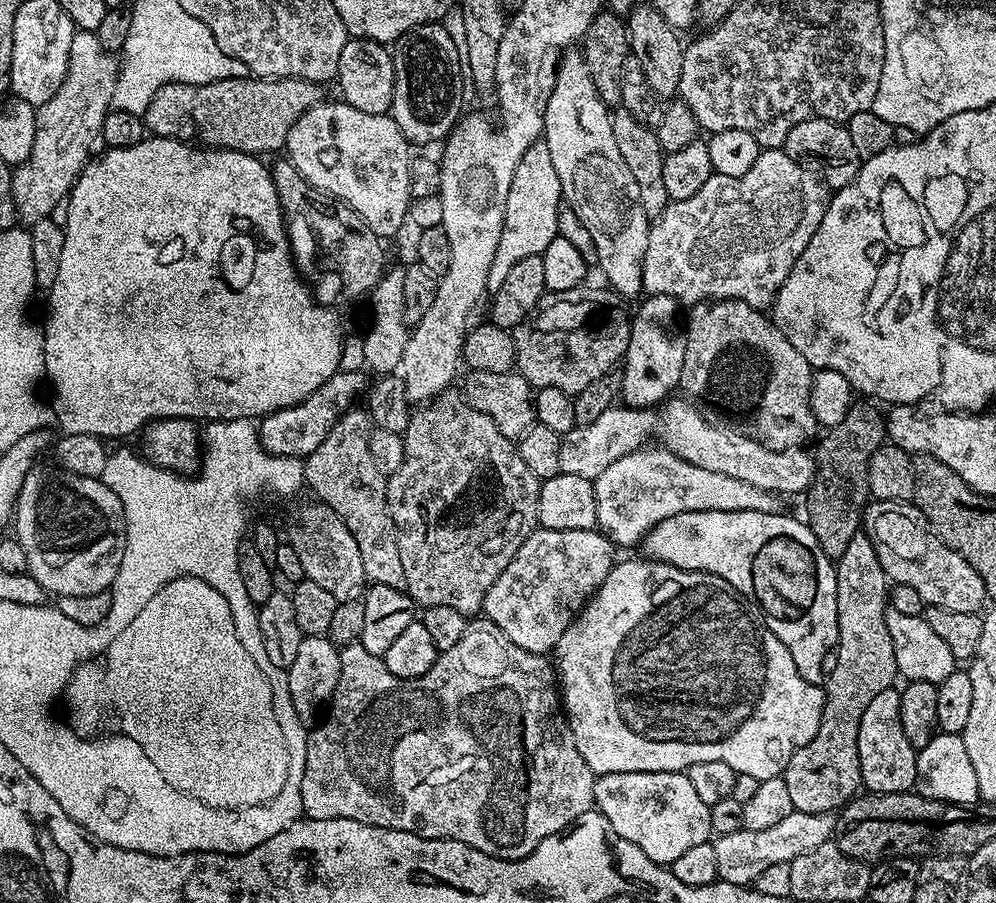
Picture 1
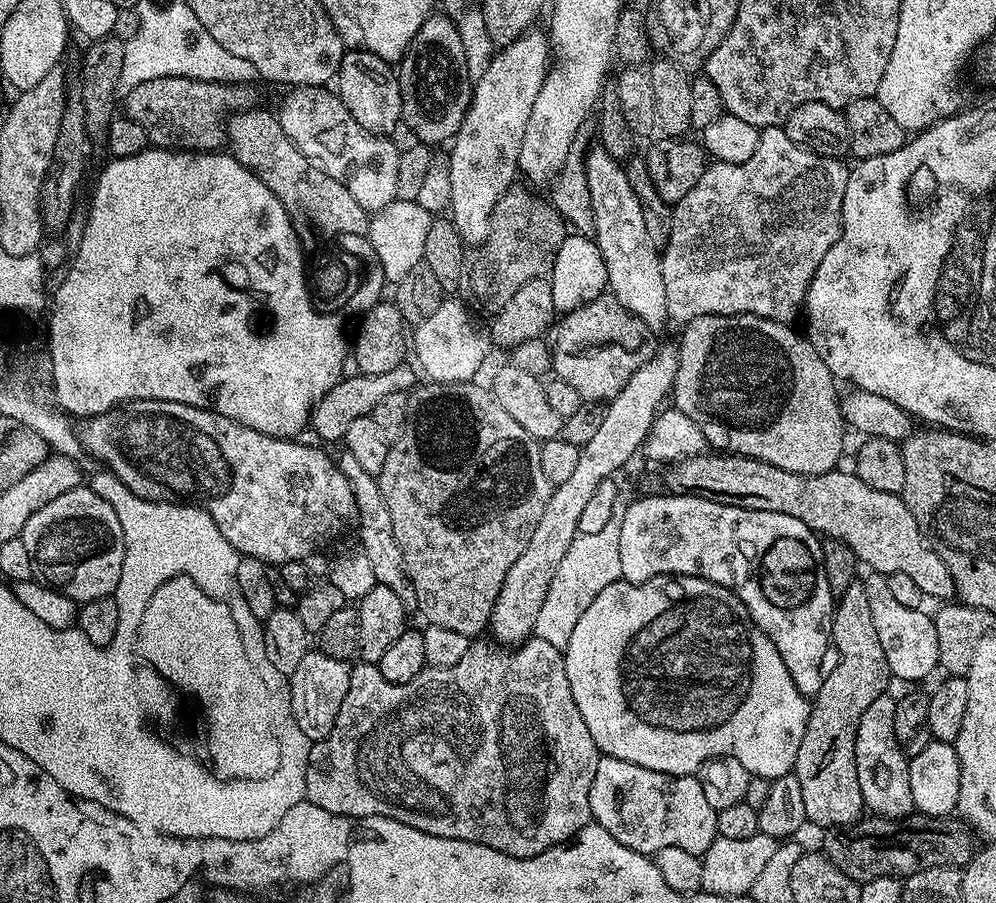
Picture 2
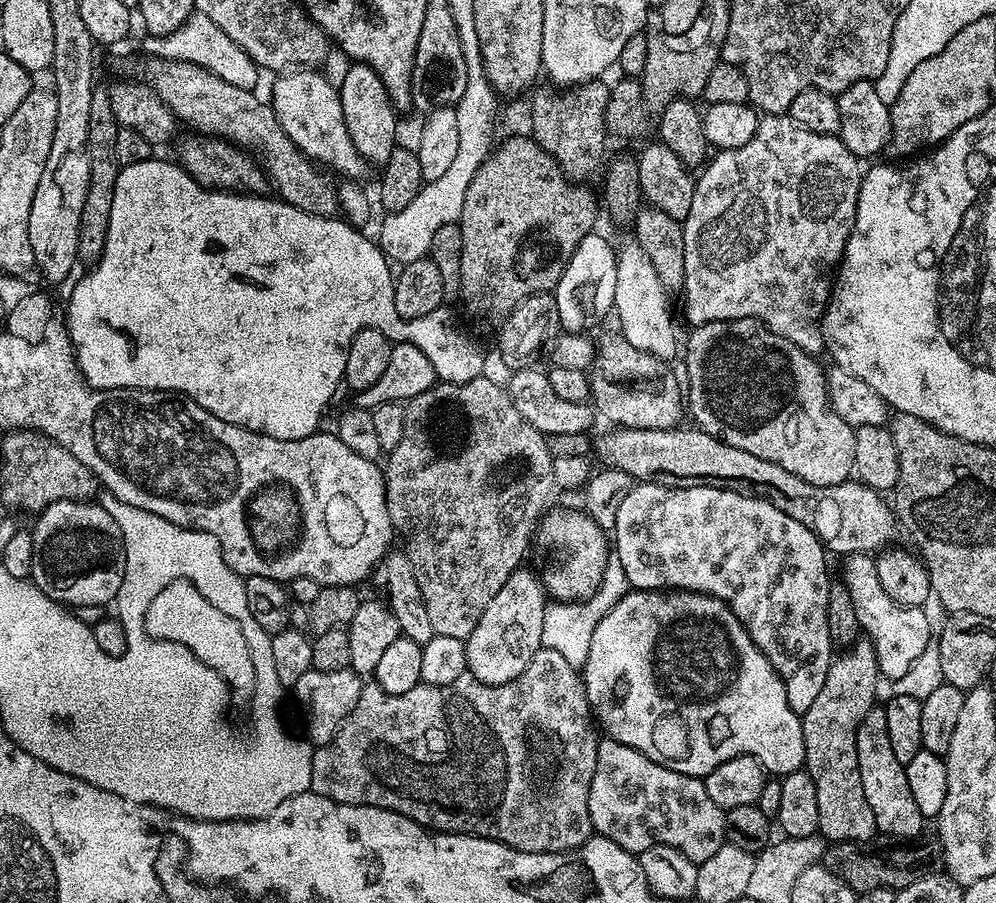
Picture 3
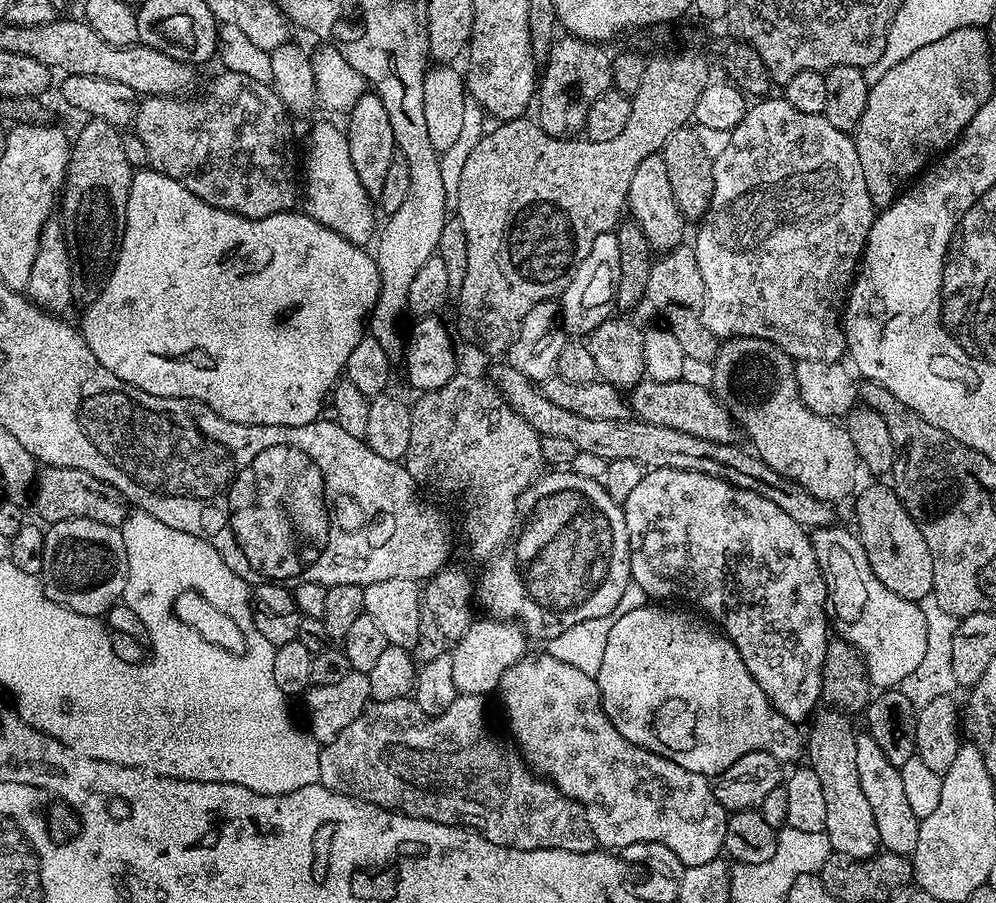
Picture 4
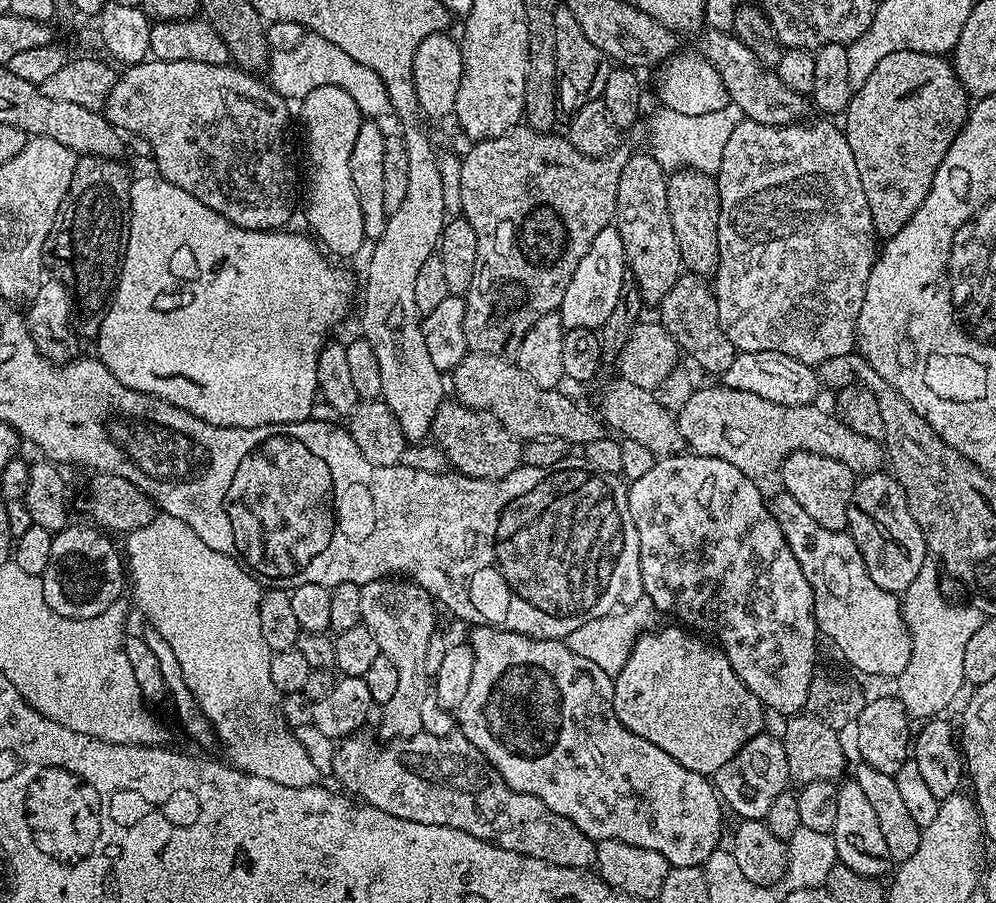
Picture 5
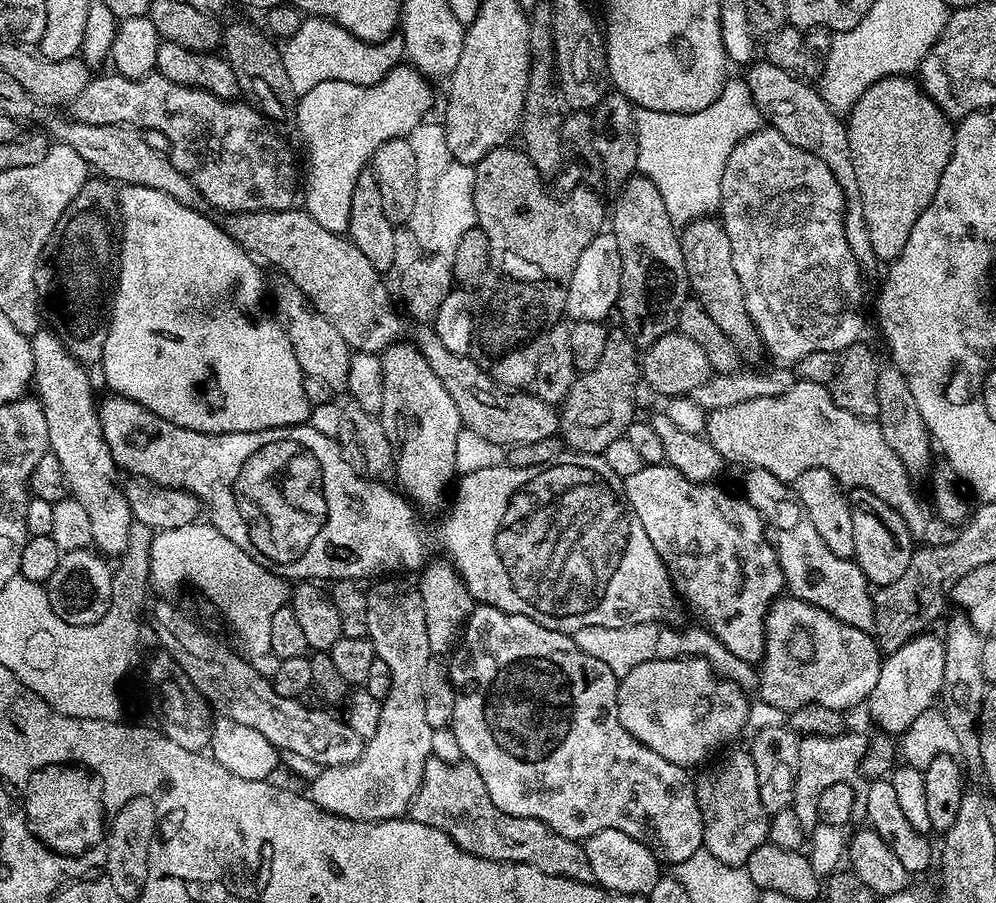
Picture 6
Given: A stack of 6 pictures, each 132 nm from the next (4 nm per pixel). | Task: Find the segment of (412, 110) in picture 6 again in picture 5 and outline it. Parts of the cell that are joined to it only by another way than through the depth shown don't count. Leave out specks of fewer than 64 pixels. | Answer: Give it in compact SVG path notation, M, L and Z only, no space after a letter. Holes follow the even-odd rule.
M318 86L318 90L310 90L303 98L302 107L304 132L308 135L308 176L306 172L302 214L304 212L309 226L317 233L314 233L317 241L327 253L348 258L366 244L362 210L350 178L350 150L354 150L354 138L358 138L362 117L354 98L338 86Z

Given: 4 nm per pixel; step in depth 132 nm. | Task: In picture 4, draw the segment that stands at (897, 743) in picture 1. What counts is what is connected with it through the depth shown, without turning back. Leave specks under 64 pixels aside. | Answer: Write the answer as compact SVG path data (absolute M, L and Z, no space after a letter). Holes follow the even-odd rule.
M857 735L856 745L858 755L854 757L854 766L858 766L858 782L862 782L862 791L870 801L870 810L874 810L874 823L878 826L881 849L899 856L911 857L918 846L918 830L921 821L914 814L914 810L910 810L902 787L902 774L894 766L894 762L890 762L890 758L882 754L882 749L878 746L878 742L874 742L872 736Z

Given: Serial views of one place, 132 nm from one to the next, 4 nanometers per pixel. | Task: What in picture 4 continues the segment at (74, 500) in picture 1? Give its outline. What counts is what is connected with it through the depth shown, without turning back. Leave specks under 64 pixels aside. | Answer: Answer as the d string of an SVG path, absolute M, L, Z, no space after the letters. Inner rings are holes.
M74 518L51 525L44 534L44 553L42 554L42 570L39 579L44 586L46 598L55 604L66 606L78 614L86 614L97 618L103 617L113 604L123 597L128 577L128 555L126 542L122 542L119 528L106 526L102 522L94 522L90 518Z

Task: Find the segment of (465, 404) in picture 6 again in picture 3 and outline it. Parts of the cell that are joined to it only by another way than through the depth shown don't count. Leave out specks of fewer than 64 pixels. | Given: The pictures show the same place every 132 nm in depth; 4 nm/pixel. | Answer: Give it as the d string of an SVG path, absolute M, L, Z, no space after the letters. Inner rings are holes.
M677 426L675 428L621 428L613 427L612 432L604 432L594 440L595 455L600 455L603 465L610 468L617 468L626 474L630 474L633 481L643 482L645 484L665 484L671 488L682 488L690 484L701 484L702 486L710 486L711 488L725 488L731 492L740 492L743 496L756 496L760 500L770 502L778 510L782 510L782 514L790 514L790 518L794 518L794 522L802 522L802 526L806 526L806 530L810 530L822 542L826 542L829 549L832 548L836 552L841 552L841 557L858 556L861 554L876 554L881 550L887 549L893 543L892 535L895 534L896 528L898 532L898 521L894 515L893 509L890 507L881 493L875 492L874 489L866 487L865 484L857 482L855 479L849 478L842 481L838 486L810 486L810 482L802 482L802 478L798 478L798 474L790 474L790 470L782 470L782 466L774 466L774 462L766 462L766 458L754 458L754 454L746 454L746 450L738 450L734 446L730 446L718 436L711 436L695 426Z

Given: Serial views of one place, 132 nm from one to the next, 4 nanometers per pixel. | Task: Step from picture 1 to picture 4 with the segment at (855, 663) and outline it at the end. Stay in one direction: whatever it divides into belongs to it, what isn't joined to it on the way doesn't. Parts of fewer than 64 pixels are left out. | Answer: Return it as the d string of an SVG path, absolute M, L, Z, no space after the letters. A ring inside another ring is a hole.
M820 710L811 717L812 729L806 732L806 756L809 756L810 767L818 774L822 781L822 791L826 797L826 826L833 849L841 856L853 856L861 860L867 856L875 856L881 851L878 838L878 826L874 823L874 810L870 810L870 801L862 791L862 782L858 782L858 766L854 766L854 757L858 755L856 745L857 729L852 729L852 724L847 715L835 710Z

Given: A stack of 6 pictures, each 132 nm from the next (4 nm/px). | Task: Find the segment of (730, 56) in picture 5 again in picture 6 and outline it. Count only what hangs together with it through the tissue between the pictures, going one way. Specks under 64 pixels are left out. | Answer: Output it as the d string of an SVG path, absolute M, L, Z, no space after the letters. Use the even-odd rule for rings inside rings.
M767 62L753 63L747 72L746 83L761 117L775 128L778 134L782 134L786 142L822 158L822 162L830 166L830 174L834 174L844 195L846 246L850 246L861 273L865 277L874 275L878 261L874 254L874 246L870 243L870 230L866 230L866 218L862 214L862 194L858 194L858 178L854 174L854 162L850 158L847 123L837 112L830 110L830 106L813 85L811 88L810 85L803 84L808 82L801 79L799 75L778 70L778 66Z

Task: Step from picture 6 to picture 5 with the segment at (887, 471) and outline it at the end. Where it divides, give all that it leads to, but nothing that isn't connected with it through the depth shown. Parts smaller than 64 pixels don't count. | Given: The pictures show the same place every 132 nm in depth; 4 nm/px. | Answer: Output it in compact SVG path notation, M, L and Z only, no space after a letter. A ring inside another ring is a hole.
M697 387L686 406L675 413L676 425L685 445L697 456L722 458L742 474L753 478L777 471L786 457L795 452L813 452L826 458L841 460L854 474L881 471L886 452L881 441L862 438L831 411L823 412L815 403L806 406L782 406L758 398L746 390Z

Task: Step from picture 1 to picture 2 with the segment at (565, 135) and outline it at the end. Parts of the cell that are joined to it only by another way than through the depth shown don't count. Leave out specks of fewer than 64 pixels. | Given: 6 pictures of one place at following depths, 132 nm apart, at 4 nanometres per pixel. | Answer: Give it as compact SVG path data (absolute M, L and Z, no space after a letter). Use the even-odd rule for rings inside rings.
M596 146L583 161L586 182L594 210L594 239L606 262L608 288L626 310L639 318L645 329L660 328L669 323L666 306L666 285L662 282L661 253L658 245L650 242L646 234L646 222L642 219L642 206L630 186L630 178L606 149Z

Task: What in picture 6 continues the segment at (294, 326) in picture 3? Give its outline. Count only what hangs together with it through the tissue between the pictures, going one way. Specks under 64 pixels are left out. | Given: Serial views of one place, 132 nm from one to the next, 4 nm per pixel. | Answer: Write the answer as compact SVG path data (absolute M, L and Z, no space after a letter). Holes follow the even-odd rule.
M126 184L119 189L120 194L120 222L122 225L122 239L120 241L120 275L114 289L114 299L110 305L110 319L108 321L108 333L106 334L106 346L104 347L104 358L102 365L106 374L106 384L115 395L125 396L127 400L138 402L146 410L150 410L154 414L158 414L158 418L166 418L166 422L174 422L174 426L182 426L186 430L198 430L199 432L208 432L210 434L226 434L227 432L257 432L258 430L266 430L267 428L290 428L293 424L305 423L308 419L310 405L307 400L306 390L303 389L305 380L304 371L298 366L298 358L294 358L294 350L288 341L288 335L285 334L283 328L275 319L269 320L251 320L248 316L243 316L238 309L232 308L232 291L236 291L236 300L244 308L252 308L260 300L260 295L265 295L266 284L264 288L264 276L260 273L261 265L257 263L253 257L249 256L243 248L238 246L238 242L234 242L234 238L227 236L223 227L219 223L215 224L208 216L203 216L203 211L187 208L179 204L174 198L170 198L170 194L166 194L162 190L150 190L146 186L138 186L137 184Z

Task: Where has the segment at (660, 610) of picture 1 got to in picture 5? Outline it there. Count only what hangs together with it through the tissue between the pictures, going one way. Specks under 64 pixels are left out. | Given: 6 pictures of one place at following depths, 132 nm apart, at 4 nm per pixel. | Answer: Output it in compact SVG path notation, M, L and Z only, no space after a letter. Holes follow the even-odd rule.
M672 627L676 628L664 628L661 632L656 632L657 630L645 632L632 648L632 653L626 660L626 666L622 666L622 670L615 673L614 676L614 710L618 714L622 726L626 726L626 730L638 734L638 738L646 738L646 742L654 742L654 746L658 746L658 750L666 750L666 754L670 754L670 758L674 758L674 762L682 762L682 766L686 766L686 770L694 770L698 774L711 777L719 768L726 766L726 762L730 762L730 758L734 758L734 754L738 754L738 750L742 750L742 746L746 746L746 742L750 742L750 738L761 735L765 731L766 709L757 696L750 694L750 690L742 682L742 678L738 678L738 674L734 674L734 666L730 666L726 654L720 651L715 643L709 642L683 627Z

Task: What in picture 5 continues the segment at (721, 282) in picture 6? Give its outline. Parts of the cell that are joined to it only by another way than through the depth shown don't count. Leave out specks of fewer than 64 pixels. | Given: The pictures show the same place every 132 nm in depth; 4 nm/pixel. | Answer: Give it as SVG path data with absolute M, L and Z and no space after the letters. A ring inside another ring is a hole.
M676 170L668 176L668 209L678 238L681 265L693 276L711 277L720 261L718 250L718 214L720 195L715 175L707 172Z

